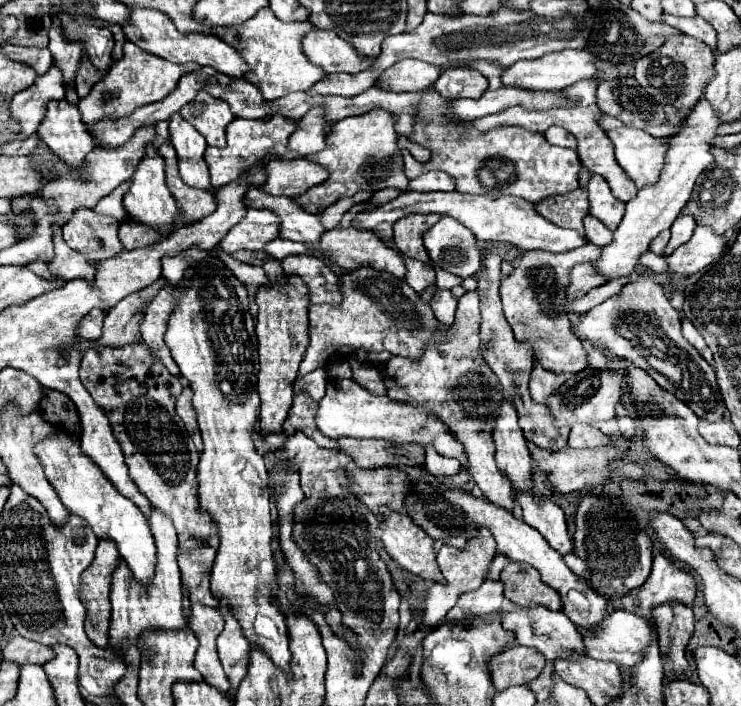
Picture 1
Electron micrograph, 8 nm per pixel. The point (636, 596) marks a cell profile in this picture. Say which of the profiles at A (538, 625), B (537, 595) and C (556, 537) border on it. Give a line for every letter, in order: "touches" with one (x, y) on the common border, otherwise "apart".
A: apart
B: apart
C: apart

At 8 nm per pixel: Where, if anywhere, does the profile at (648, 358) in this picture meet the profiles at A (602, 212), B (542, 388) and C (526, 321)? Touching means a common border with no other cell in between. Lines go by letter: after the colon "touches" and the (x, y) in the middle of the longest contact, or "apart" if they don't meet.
A: apart
B: apart
C: touches (574, 332)

